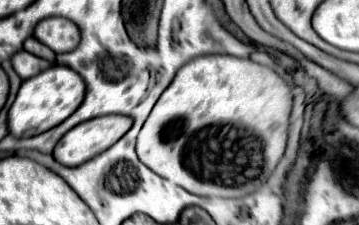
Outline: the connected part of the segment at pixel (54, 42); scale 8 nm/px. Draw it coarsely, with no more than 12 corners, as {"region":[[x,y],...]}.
{"region":[[44,18],[34,38],[56,54],[80,42],[78,26],[68,18]]}

